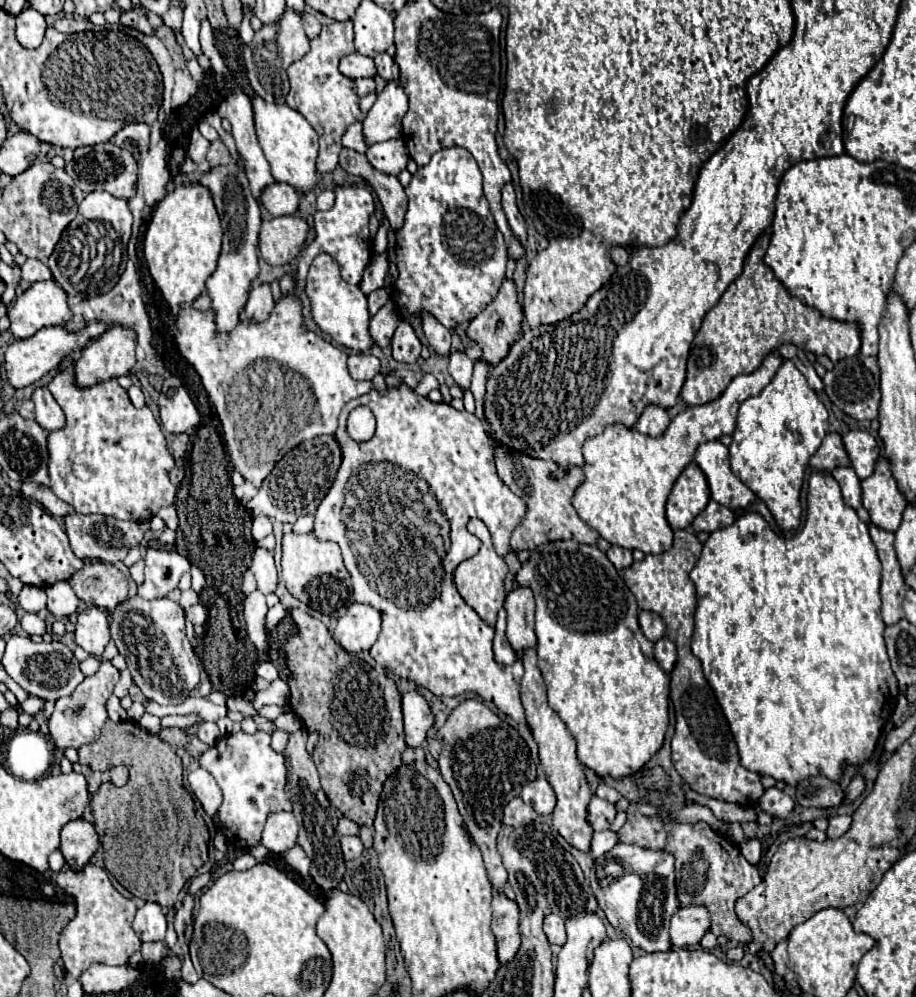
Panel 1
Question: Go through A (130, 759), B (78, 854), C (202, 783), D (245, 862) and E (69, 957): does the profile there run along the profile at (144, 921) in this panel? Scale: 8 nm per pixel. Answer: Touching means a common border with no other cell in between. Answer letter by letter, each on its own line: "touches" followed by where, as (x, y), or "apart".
A: touches (155, 902)
B: apart
C: apart
D: apart
E: touches (132, 927)

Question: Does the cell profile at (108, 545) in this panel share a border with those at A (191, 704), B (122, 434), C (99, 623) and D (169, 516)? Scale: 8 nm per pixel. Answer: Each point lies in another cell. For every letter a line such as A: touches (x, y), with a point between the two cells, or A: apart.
A: apart
B: touches (106, 515)
C: apart
D: apart

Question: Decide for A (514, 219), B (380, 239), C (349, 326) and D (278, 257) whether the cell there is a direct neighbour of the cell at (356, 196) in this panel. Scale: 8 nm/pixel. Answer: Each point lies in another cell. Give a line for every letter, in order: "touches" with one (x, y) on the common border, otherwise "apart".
A: apart
B: touches (372, 245)
C: touches (338, 266)
D: touches (299, 254)

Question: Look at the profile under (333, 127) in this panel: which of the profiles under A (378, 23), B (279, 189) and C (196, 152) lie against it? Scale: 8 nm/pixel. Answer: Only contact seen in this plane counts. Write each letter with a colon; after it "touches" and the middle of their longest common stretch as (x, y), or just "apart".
A: touches (353, 35)
B: apart
C: apart

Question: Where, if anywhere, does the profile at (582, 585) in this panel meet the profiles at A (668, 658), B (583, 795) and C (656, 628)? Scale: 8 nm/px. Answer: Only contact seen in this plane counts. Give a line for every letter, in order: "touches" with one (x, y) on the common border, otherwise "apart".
A: touches (657, 662)
B: touches (556, 711)
C: touches (641, 629)

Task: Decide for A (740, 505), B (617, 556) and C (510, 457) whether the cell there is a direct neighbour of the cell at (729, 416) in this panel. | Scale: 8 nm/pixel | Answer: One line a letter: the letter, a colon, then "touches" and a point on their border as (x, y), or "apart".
A: touches (700, 445)
B: touches (621, 546)
C: touches (576, 510)

